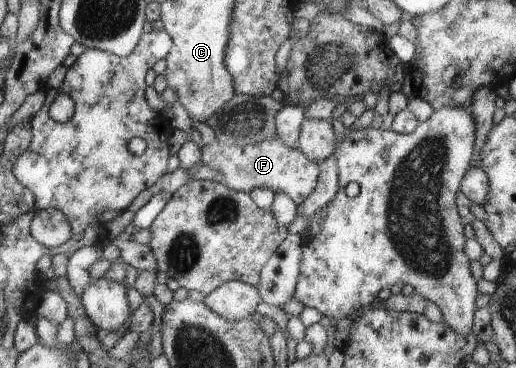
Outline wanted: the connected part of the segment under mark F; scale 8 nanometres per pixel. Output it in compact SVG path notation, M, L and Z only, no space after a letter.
M278 135L259 143L243 145L214 141L212 145L201 147L201 160L204 166L223 175L223 185L232 190L250 193L252 189L272 189L283 193L300 206L315 191L320 175L319 163L302 153L300 149L289 149L278 139Z

